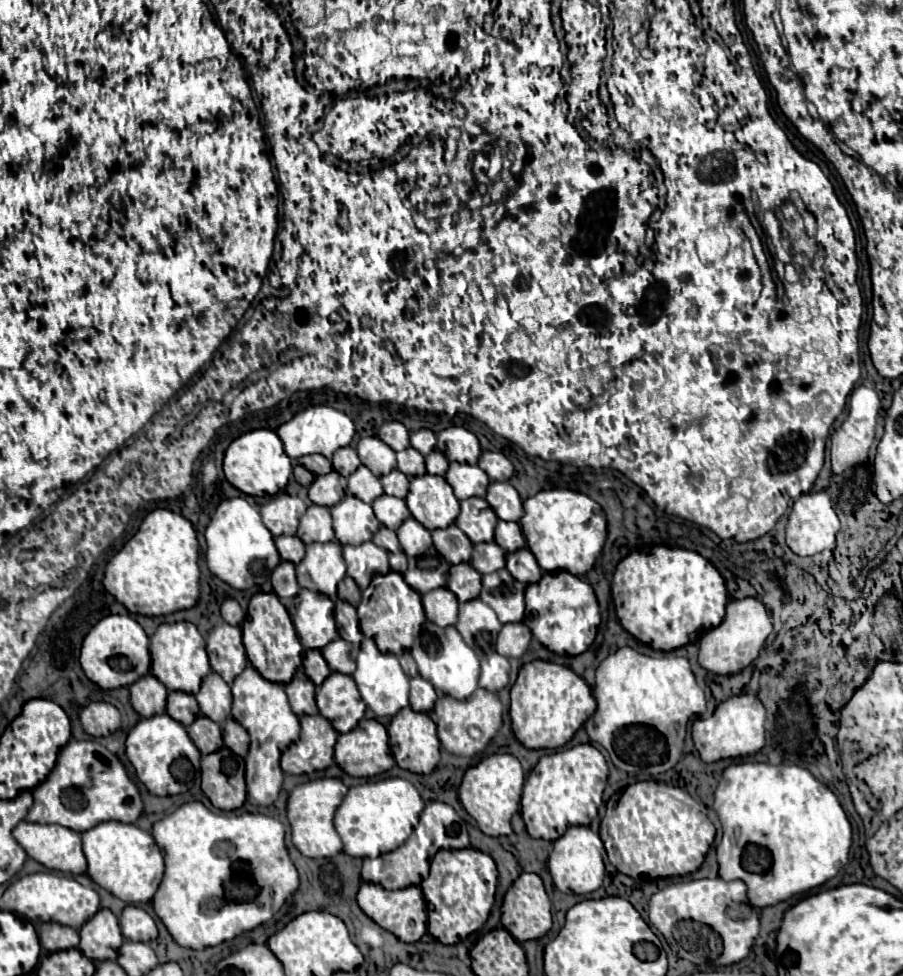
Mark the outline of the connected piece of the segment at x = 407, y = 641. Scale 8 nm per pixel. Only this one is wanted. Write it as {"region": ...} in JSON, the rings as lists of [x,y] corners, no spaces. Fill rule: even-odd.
{"region":[[[390,571],[388,575],[375,575],[368,588],[362,592],[361,602],[356,610],[362,633],[366,637],[372,637],[382,653],[394,655],[402,655],[412,647],[420,625],[426,621],[420,593],[416,593],[404,581],[403,575],[396,571]]]}

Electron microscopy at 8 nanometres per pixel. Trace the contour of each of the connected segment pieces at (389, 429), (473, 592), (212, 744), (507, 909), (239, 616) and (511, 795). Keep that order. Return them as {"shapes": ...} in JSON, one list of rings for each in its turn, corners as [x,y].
{"shapes":[[[[400,421],[384,423],[384,425],[380,427],[380,431],[378,431],[378,437],[380,437],[386,445],[390,445],[394,451],[406,449],[406,447],[410,445],[410,441],[408,441],[410,433],[408,433],[408,429],[406,429]]],[[[468,563],[452,565],[448,589],[458,597],[460,603],[466,603],[480,595],[480,579],[482,579],[482,575],[472,565],[468,565]]],[[[200,715],[192,725],[188,725],[188,735],[192,737],[192,741],[196,741],[196,747],[200,749],[202,755],[214,753],[216,749],[222,747],[220,725],[204,715]]],[[[522,873],[514,885],[504,895],[502,903],[502,925],[512,933],[512,937],[518,943],[524,943],[528,939],[540,939],[544,937],[552,927],[552,911],[550,911],[550,899],[544,891],[542,879],[536,873]]],[[[226,599],[226,601],[222,603],[220,611],[222,611],[224,621],[230,623],[230,625],[240,625],[242,619],[244,619],[244,611],[242,611],[242,607],[238,605],[236,599]]],[[[508,753],[490,755],[464,773],[458,797],[464,805],[464,809],[476,819],[478,829],[482,833],[492,835],[492,837],[510,835],[512,833],[510,819],[520,807],[522,785],[524,785],[524,771],[520,767],[520,761],[514,755],[508,755]]]]}

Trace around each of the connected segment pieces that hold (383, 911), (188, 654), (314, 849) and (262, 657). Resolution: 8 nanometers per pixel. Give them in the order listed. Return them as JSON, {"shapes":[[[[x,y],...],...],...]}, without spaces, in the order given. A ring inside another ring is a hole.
{"shapes":[[[[362,883],[358,891],[358,905],[372,921],[376,921],[382,929],[394,933],[404,943],[416,943],[426,933],[426,901],[422,889],[416,885],[398,891],[388,891],[376,883]]],[[[174,623],[160,625],[156,633],[150,637],[150,653],[152,653],[152,675],[160,677],[170,691],[186,691],[198,693],[202,679],[210,673],[210,663],[206,655],[206,643],[198,629],[192,623]]],[[[316,779],[294,787],[288,797],[288,821],[292,827],[292,843],[302,855],[312,859],[326,859],[342,851],[342,841],[334,829],[332,819],[346,793],[348,787],[340,779]]],[[[256,593],[250,599],[248,615],[242,623],[242,637],[244,637],[246,655],[252,667],[256,667],[256,671],[264,679],[280,685],[286,685],[288,681],[292,681],[298,665],[302,663],[302,645],[286,607],[280,603],[280,599],[274,593]]]]}

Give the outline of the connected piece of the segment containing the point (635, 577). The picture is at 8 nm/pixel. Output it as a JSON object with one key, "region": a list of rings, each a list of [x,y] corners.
{"region":[[[656,545],[646,551],[634,551],[618,563],[612,579],[612,599],[614,599],[616,615],[620,623],[624,617],[622,627],[632,637],[636,637],[638,641],[658,651],[674,651],[678,647],[694,643],[702,633],[720,625],[720,621],[724,619],[726,603],[728,603],[728,591],[718,569],[700,553]]]}

